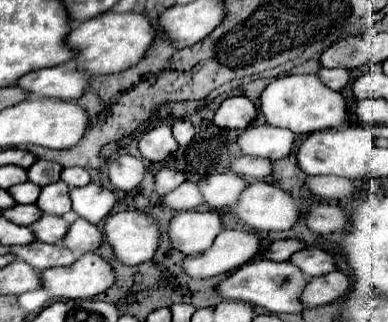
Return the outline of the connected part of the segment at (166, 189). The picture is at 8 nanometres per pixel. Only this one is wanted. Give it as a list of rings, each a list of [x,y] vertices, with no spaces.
[[[161,169],[161,171],[155,175],[155,185],[157,185],[157,193],[159,193],[159,195],[171,193],[171,191],[177,189],[183,181],[187,181],[185,173],[173,171],[173,169]]]

